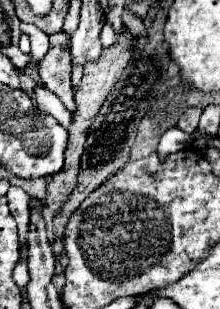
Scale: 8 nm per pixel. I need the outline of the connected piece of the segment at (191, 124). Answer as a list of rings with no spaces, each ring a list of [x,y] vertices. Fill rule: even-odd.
[[[188,108],[188,110],[186,110],[182,116],[180,116],[180,120],[178,120],[178,126],[180,126],[184,132],[192,134],[192,132],[198,128],[200,114],[202,114],[202,108]]]

